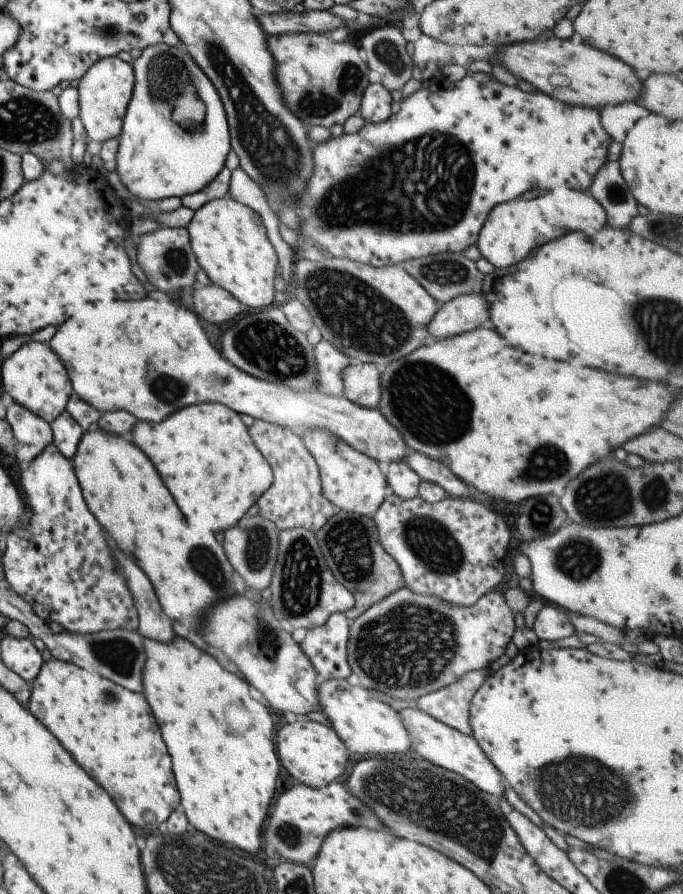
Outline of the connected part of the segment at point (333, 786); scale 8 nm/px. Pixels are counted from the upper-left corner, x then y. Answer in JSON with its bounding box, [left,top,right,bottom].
[261,782,381,865]

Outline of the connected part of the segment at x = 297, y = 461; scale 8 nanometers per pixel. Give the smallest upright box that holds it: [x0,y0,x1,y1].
[247,421,339,532]

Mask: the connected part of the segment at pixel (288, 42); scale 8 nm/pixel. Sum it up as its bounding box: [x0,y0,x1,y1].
[269,33,369,129]

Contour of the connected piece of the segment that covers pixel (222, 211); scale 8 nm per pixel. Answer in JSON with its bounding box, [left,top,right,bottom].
[185,195,278,310]

